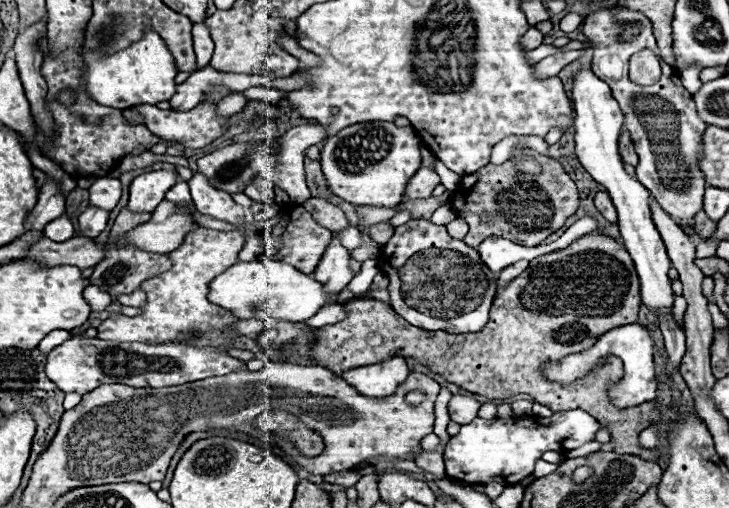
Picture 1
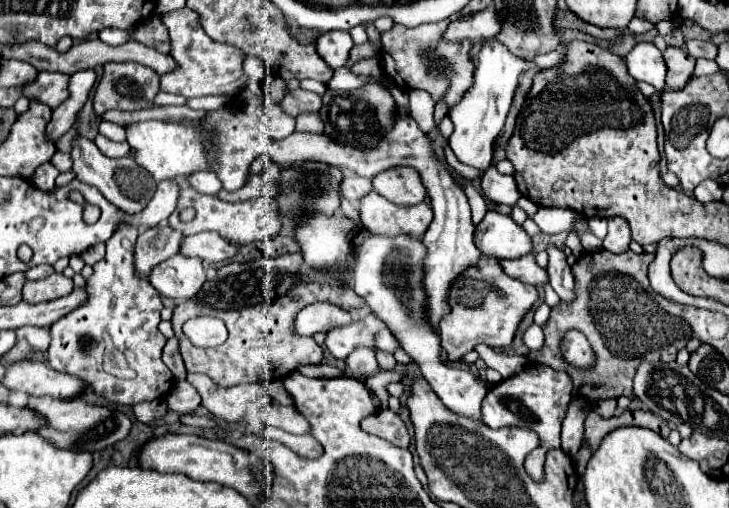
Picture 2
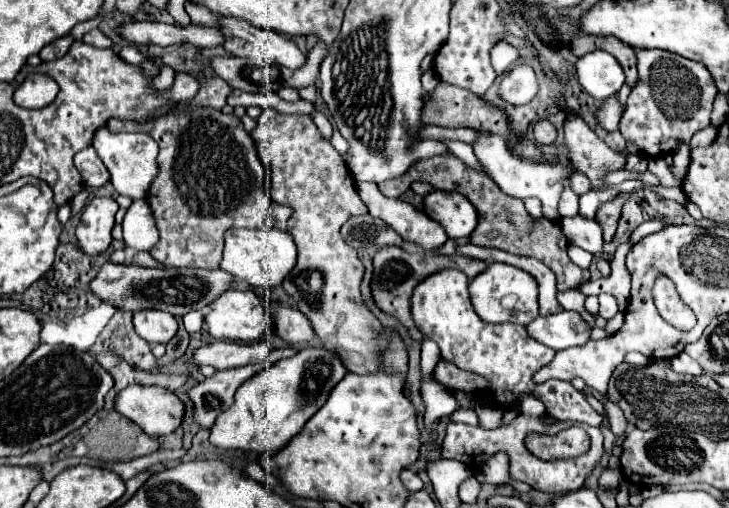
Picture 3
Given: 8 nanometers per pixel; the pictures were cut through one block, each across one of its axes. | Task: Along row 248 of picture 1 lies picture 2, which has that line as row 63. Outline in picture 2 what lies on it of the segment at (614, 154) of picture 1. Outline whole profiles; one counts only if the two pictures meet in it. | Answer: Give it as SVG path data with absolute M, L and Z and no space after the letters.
M638 42L626 56L626 66L636 80L652 84L658 92L664 90L666 62L652 42Z

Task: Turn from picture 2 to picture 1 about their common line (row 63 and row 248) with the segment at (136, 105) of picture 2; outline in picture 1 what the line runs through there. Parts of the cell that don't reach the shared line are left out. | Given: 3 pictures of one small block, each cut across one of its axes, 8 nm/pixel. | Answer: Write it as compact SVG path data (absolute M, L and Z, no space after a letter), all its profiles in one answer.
M110 248L108 256L96 264L90 284L100 286L112 298L118 300L120 294L130 294L140 288L142 282L160 276L160 272L170 268L170 260L165 254L148 254L136 248Z

